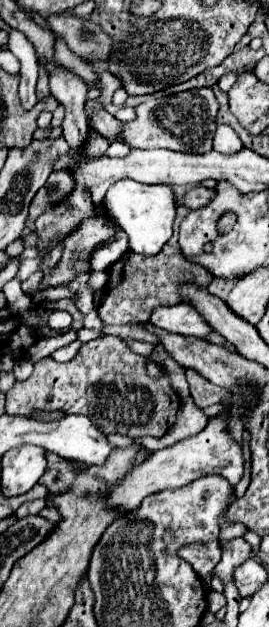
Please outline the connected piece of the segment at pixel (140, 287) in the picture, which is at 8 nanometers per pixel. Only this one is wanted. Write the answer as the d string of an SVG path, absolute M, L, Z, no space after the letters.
M164 245L164 249L154 257L136 255L130 251L108 269L108 275L110 295L106 295L104 303L98 307L100 319L104 323L138 323L138 325L146 323L156 307L182 303L184 297L180 293L180 285L192 283L200 289L206 289L212 281L212 275L208 275L204 267L188 263L188 259L180 255L180 249L172 245Z

